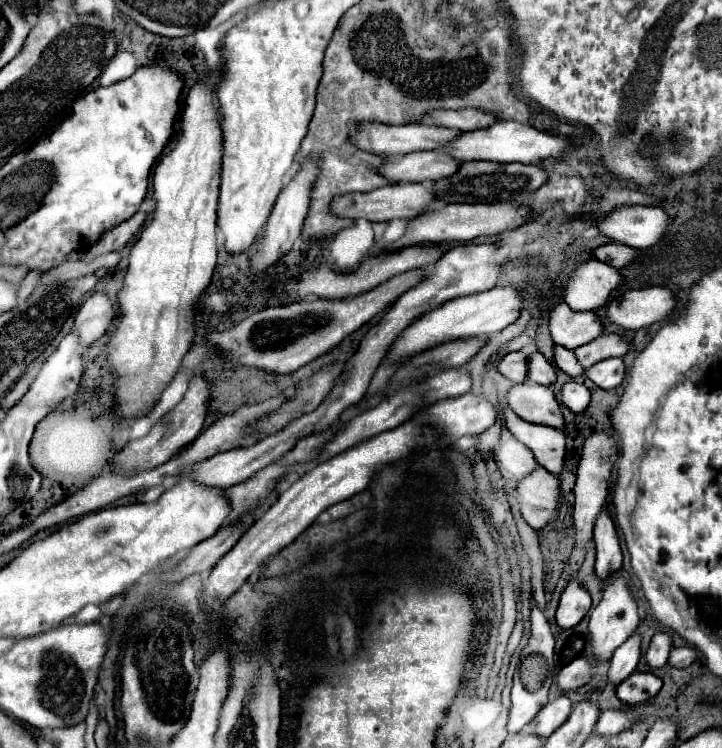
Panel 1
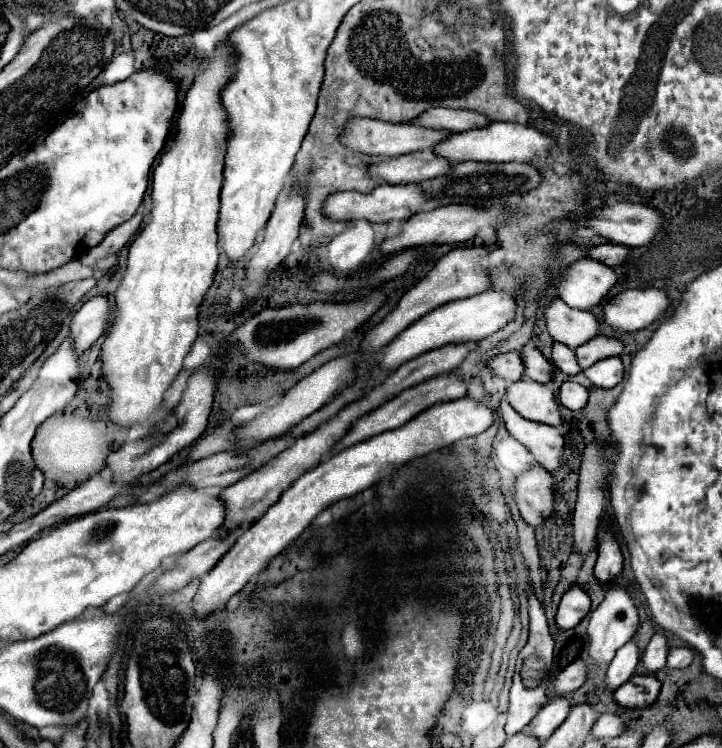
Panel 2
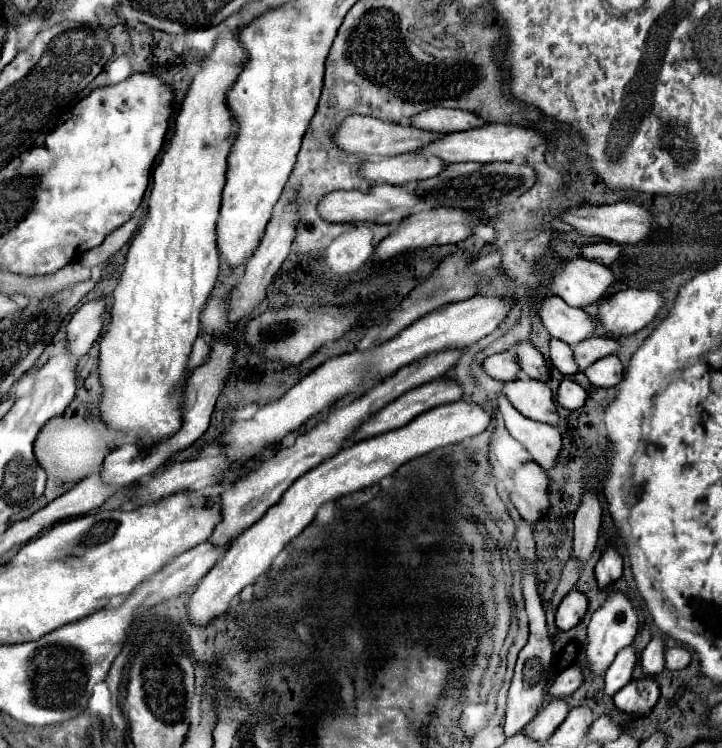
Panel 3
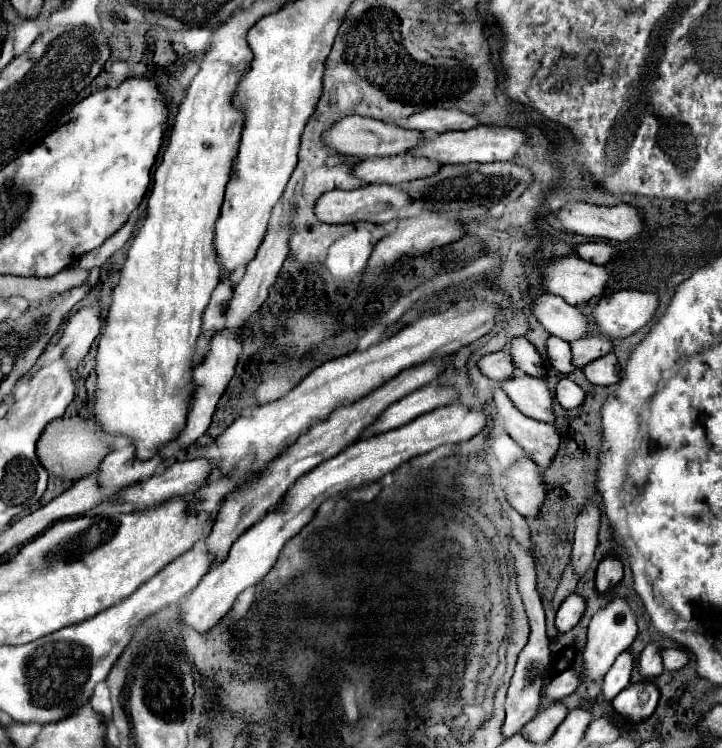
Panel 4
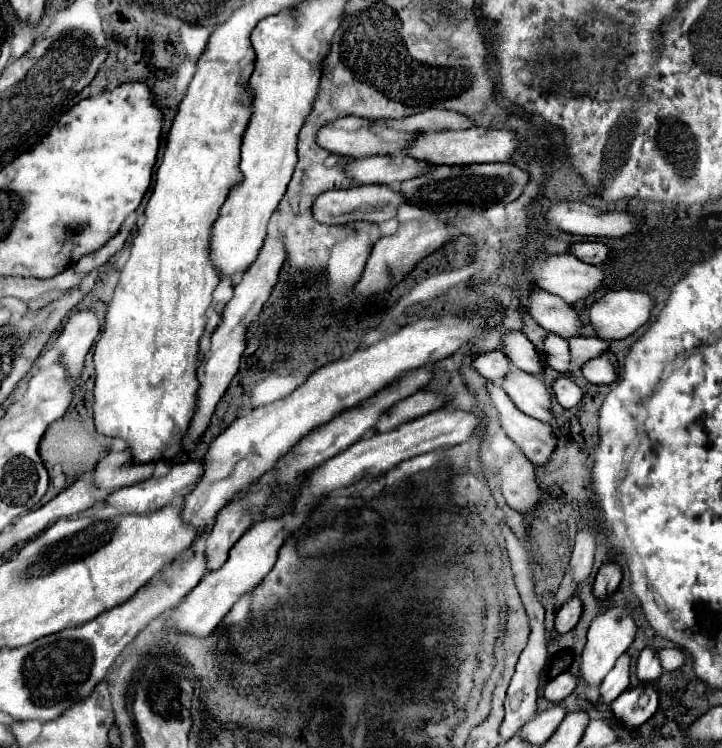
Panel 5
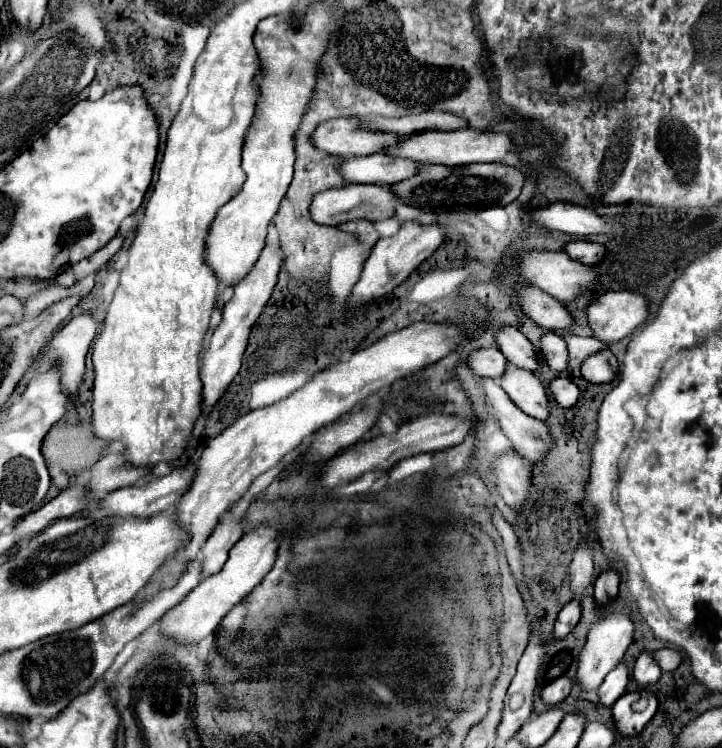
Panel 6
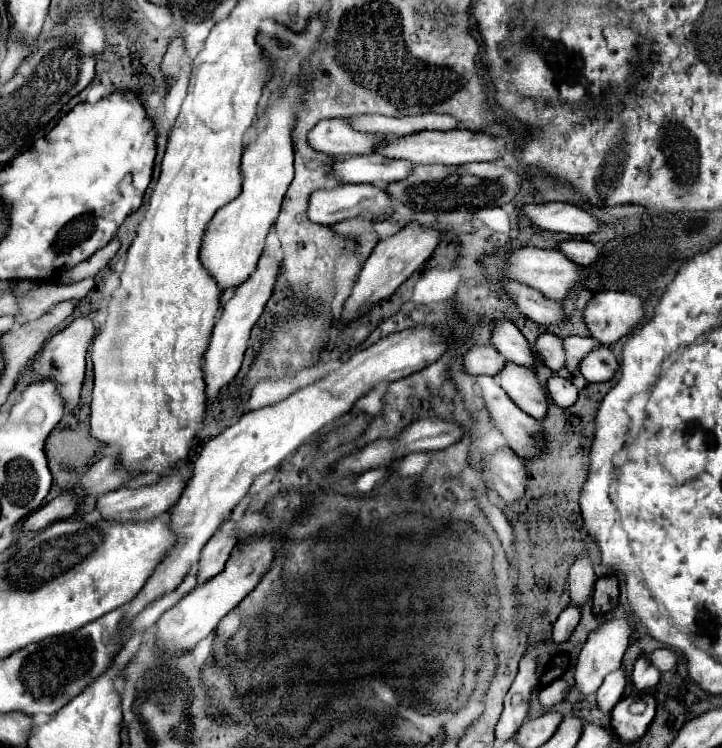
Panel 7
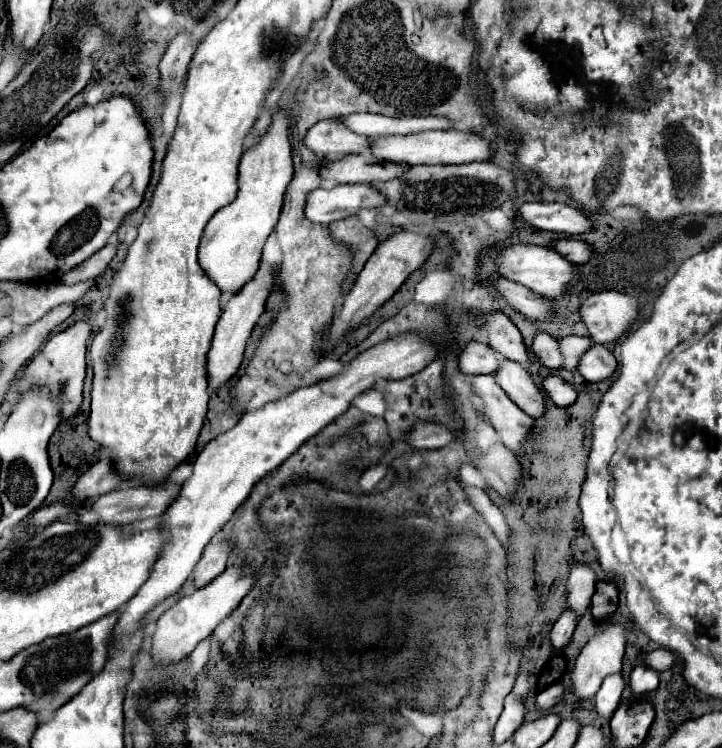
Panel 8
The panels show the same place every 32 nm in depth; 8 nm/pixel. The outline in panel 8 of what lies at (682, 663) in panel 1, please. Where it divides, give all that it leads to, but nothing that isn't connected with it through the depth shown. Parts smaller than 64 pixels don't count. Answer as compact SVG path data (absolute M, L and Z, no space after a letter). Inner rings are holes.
M658 648L658 650L652 650L652 652L646 654L644 664L650 666L652 670L662 672L662 670L672 668L672 664L674 664L674 656L672 656L672 652L668 652L668 650L664 650L664 648Z

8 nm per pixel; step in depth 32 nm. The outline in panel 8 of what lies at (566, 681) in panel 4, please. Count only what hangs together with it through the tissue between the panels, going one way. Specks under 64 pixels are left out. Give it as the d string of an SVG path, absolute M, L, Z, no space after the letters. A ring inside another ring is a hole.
M560 682L548 686L546 690L542 690L542 692L536 696L536 708L538 708L538 710L550 710L554 704L560 702L562 694L564 694L564 688L562 688Z

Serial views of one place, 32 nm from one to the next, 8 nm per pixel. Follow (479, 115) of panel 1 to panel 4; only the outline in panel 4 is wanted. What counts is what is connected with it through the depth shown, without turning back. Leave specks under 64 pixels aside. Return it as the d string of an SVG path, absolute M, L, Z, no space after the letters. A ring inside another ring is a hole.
M426 108L424 112L412 114L406 120L396 122L396 126L408 128L408 130L420 130L420 132L448 132L448 130L470 130L478 126L476 118L460 112L460 110L448 110L448 108Z

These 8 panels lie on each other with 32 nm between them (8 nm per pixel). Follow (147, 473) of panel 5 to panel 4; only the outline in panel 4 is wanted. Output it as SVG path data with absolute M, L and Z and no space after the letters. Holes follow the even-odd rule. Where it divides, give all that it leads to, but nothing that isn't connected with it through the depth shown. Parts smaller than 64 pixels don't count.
M124 446L122 450L110 452L98 468L98 484L108 490L120 490L132 486L136 482L148 480L156 466L162 462L162 454L154 456L152 460L138 460L134 458L134 446Z

